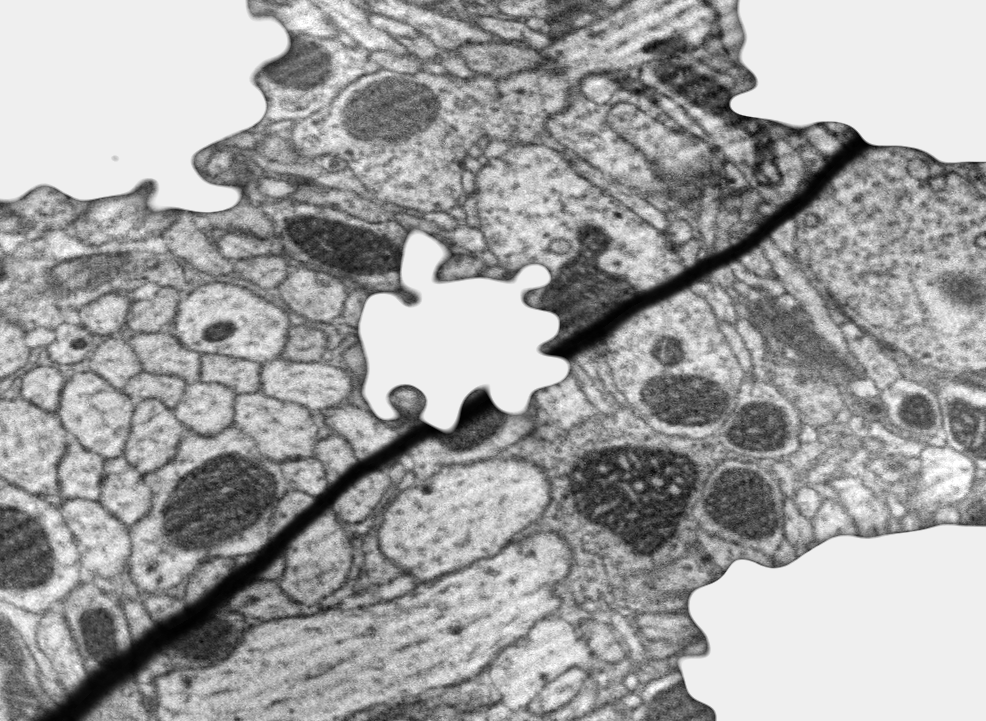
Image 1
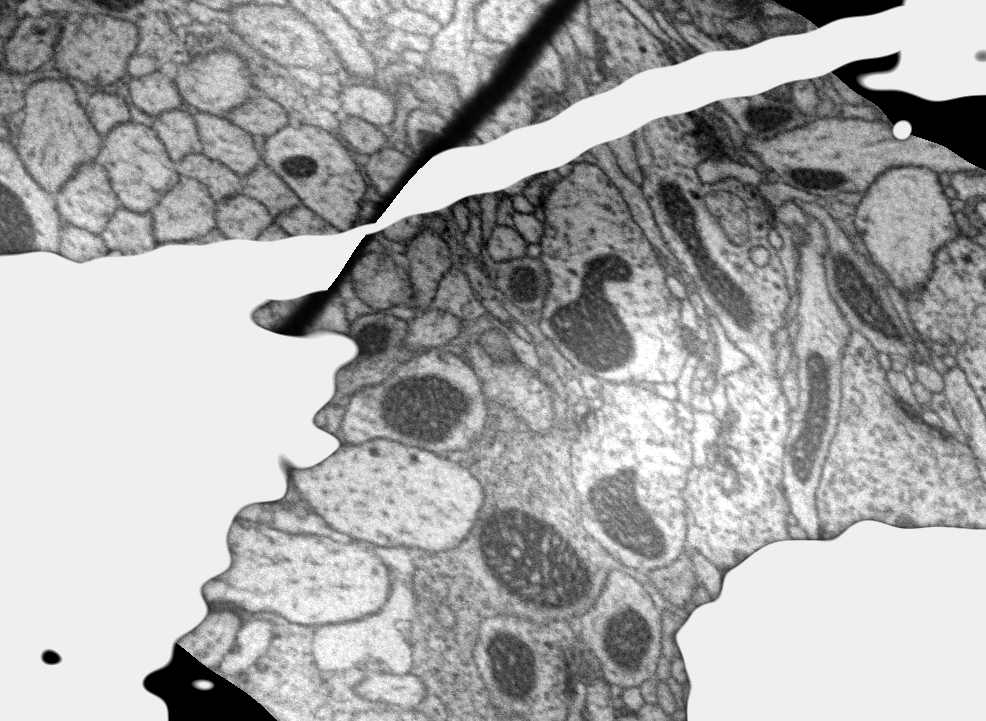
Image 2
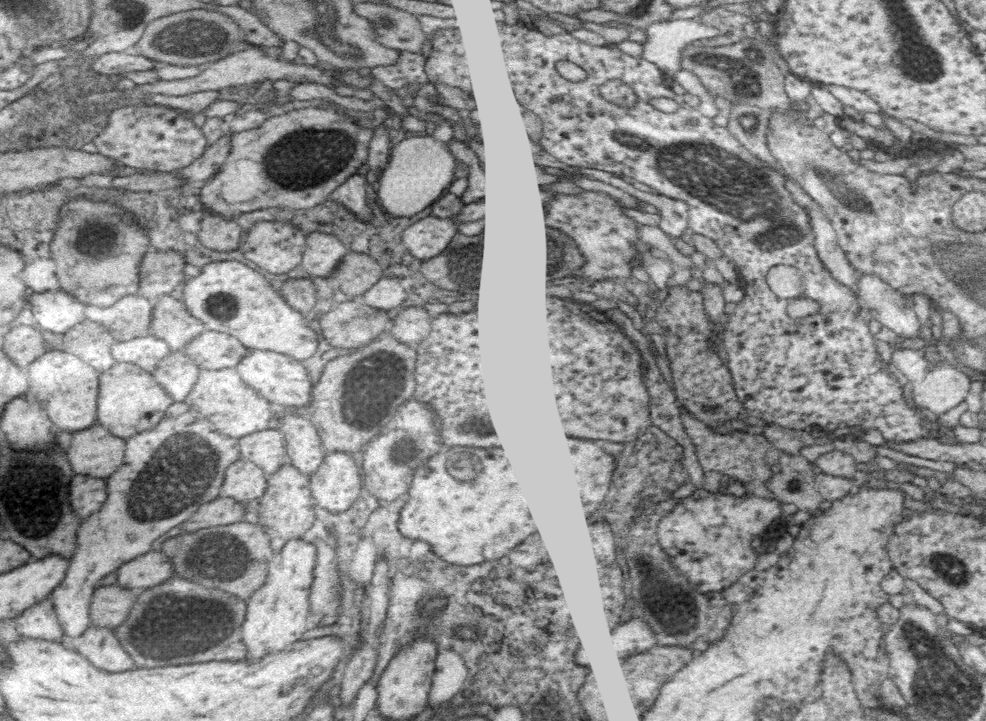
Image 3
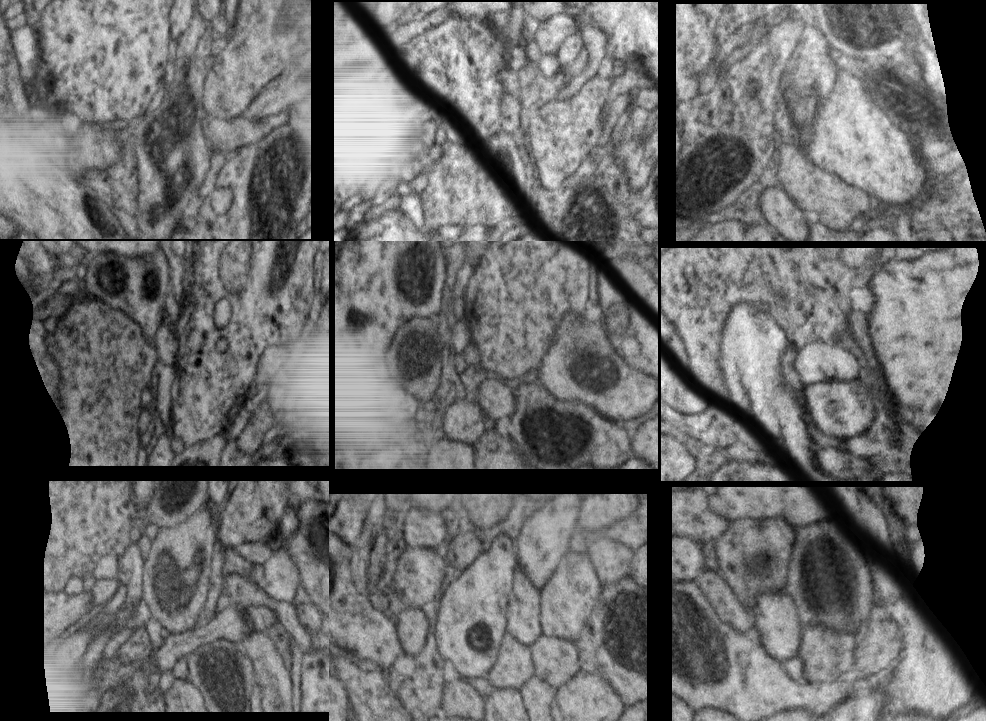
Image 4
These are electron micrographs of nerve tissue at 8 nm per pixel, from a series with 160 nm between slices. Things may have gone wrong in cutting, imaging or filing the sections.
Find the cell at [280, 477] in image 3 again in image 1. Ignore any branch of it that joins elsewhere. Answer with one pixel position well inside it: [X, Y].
[336, 455]

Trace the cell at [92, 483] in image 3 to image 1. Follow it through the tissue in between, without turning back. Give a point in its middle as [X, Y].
[102, 542]

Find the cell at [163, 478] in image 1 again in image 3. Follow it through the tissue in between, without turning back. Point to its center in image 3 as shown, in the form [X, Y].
[167, 473]

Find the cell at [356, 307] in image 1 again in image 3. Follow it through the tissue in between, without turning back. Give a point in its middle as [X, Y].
[323, 252]

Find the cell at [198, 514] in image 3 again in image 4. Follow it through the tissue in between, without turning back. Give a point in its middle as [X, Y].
[721, 599]

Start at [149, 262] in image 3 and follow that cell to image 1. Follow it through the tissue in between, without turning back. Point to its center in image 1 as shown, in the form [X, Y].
[149, 316]

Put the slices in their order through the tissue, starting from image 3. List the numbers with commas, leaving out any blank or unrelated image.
3, 4, 2, 1

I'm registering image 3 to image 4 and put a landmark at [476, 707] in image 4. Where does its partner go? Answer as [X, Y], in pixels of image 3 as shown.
[145, 297]

